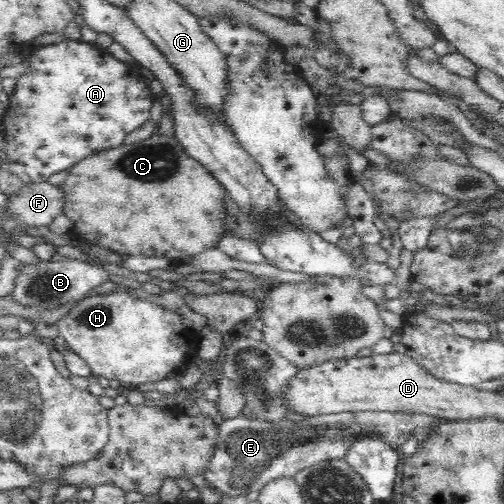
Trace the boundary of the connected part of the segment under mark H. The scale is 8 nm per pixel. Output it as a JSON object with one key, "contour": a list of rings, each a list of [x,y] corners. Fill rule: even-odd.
{"contour":[[[125,290],[112,292],[106,296],[90,296],[78,302],[78,306],[66,312],[66,318],[60,318],[55,326],[64,339],[65,346],[76,353],[91,368],[93,376],[104,376],[108,381],[118,380],[132,387],[146,382],[156,382],[185,367],[186,358],[190,355],[188,340],[183,338],[185,326],[171,309],[133,296],[133,292]]]}

